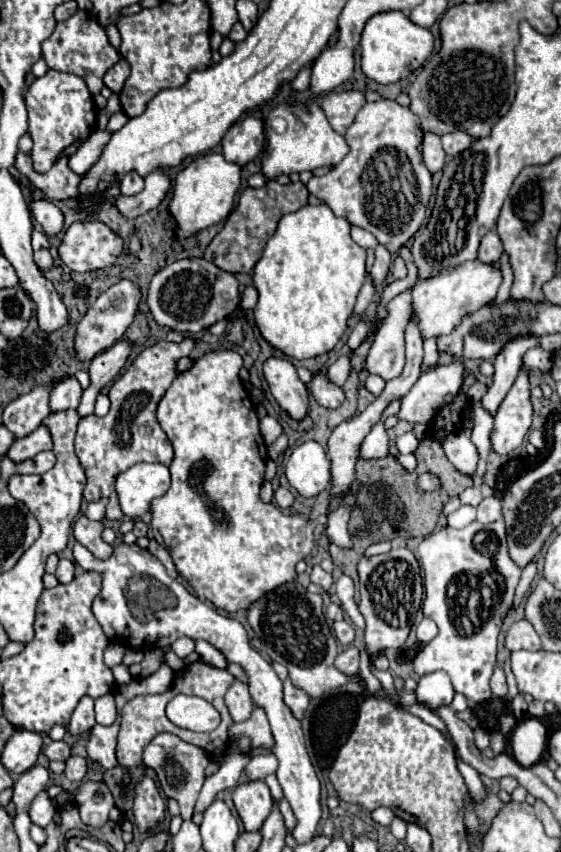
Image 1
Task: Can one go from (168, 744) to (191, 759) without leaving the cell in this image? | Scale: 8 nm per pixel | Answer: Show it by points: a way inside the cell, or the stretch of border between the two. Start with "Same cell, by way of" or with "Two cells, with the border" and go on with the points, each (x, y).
Same cell, by way of (183, 757)

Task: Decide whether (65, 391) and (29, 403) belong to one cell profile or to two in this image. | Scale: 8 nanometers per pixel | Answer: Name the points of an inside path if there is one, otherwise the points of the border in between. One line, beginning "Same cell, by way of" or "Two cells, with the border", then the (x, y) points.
Two cells, with the border (53, 411), (49, 405), (50, 394), (53, 392), (53, 389), (64, 378)

